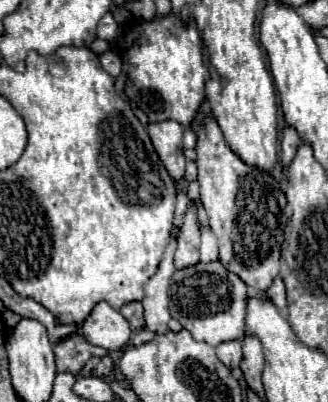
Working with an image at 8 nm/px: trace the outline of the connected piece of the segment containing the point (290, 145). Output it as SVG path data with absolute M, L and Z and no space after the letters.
M286 126L284 128L284 136L282 136L282 162L284 162L284 176L286 176L286 166L290 164L290 160L294 158L294 152L300 144L300 136L296 132L296 128Z

